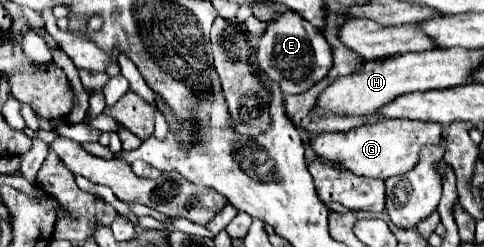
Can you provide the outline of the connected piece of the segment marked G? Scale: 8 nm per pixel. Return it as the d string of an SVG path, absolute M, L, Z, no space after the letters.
M381 120L375 124L363 124L349 132L331 132L331 134L317 134L311 138L311 150L317 156L333 160L347 170L371 176L371 178L389 178L403 174L415 166L419 150L425 144L433 144L441 140L443 126L435 122L415 122L415 120Z

